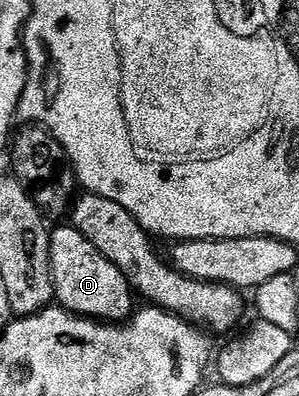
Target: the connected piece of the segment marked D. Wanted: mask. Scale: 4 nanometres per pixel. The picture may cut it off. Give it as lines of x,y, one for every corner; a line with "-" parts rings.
64,225
51,231
49,257
55,298
63,310
96,321
106,321
111,325
130,320
133,314
133,292
127,284
127,278
123,276
121,269
117,269
117,265
97,253
97,249
93,249
93,245
89,245
89,241
81,237
76,227

